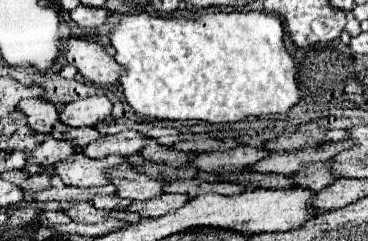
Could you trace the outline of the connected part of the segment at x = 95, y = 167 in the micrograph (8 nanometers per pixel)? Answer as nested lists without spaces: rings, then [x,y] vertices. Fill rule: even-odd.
[[[75,152],[65,160],[57,162],[53,170],[55,170],[55,176],[67,186],[89,188],[89,186],[105,186],[107,178],[103,170],[117,166],[119,162],[123,162],[121,156],[107,156],[107,158],[93,160],[83,156],[81,152]]]

